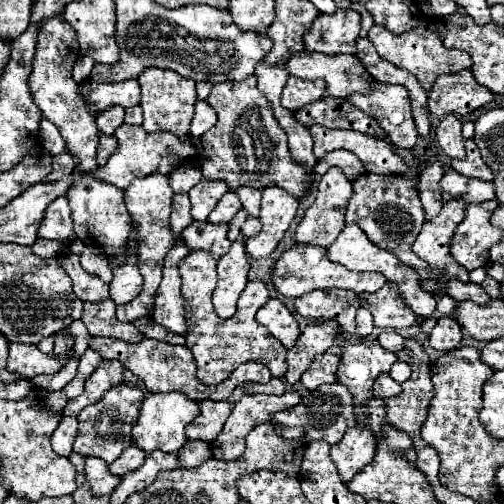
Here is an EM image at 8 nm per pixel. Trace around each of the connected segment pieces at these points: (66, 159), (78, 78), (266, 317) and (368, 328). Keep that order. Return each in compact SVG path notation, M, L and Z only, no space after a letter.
M60 153L60 155L56 155L56 157L54 157L54 167L52 162L52 173L46 177L46 181L56 181L56 179L60 179L62 175L70 175L70 173L76 169L78 163L80 163L80 161L78 161L74 155L70 155L70 153Z
M80 57L78 63L74 65L74 81L76 83L82 83L90 77L92 73L92 67L94 67L94 61L90 57Z
M268 299L262 309L256 313L256 321L270 329L270 333L282 341L286 349L292 349L300 337L300 327L294 315L284 307L280 299Z
M360 307L358 315L356 315L356 329L354 329L352 335L360 337L360 339L366 339L366 337L372 335L372 331L374 331L374 323L372 323L370 311L366 311L366 309Z

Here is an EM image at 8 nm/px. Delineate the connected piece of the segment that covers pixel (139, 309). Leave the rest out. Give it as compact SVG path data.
M158 171L154 175L134 179L124 191L126 209L136 227L136 247L138 247L138 259L140 259L138 269L140 269L140 275L144 277L144 287L136 299L118 307L120 321L134 321L140 317L150 317L150 311L154 309L154 295L162 281L164 255L174 245L174 237L170 237L170 223L168 223L170 211L172 211L172 195L174 191L168 185L168 175L162 175Z

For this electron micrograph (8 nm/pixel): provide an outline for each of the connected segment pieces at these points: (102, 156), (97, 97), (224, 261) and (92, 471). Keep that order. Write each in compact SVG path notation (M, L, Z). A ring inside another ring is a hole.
M100 135L100 141L98 141L98 153L96 153L96 163L98 165L106 165L108 157L116 151L118 147L118 141L114 135Z
M88 79L80 85L80 93L86 103L96 107L96 113L106 111L114 105L134 107L140 103L140 85L136 79L128 79L126 83L94 83Z
M244 239L232 243L230 251L218 259L218 285L214 289L214 311L218 317L228 319L236 311L240 291L248 283L250 261L244 249Z
M94 457L86 459L86 479L94 495L110 495L120 483L120 477L112 475L108 465L102 459L94 459Z

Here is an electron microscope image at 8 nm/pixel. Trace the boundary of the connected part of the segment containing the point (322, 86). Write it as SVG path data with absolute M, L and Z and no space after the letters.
M288 77L288 83L282 91L282 107L290 111L298 111L308 103L318 101L326 91L326 83L322 81L306 81L300 77Z

